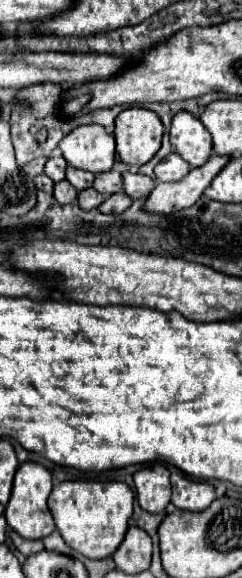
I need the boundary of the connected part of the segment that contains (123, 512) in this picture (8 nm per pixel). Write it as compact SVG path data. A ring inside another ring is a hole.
M63 481L59 483L51 495L49 495L49 509L55 519L55 525L59 533L63 535L65 543L79 551L81 555L89 559L105 559L115 553L115 549L121 545L125 533L127 533L127 521L133 515L133 493L131 489L121 481Z

